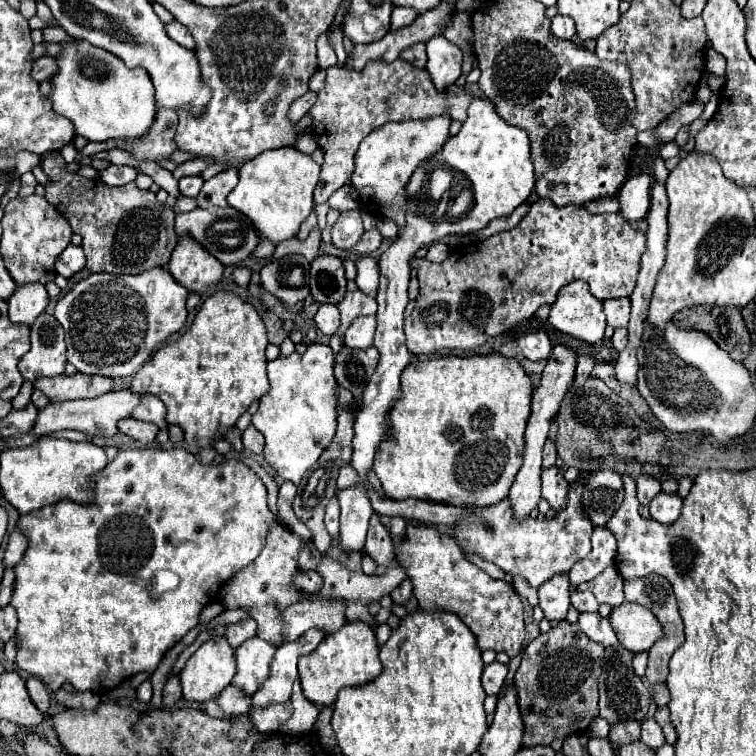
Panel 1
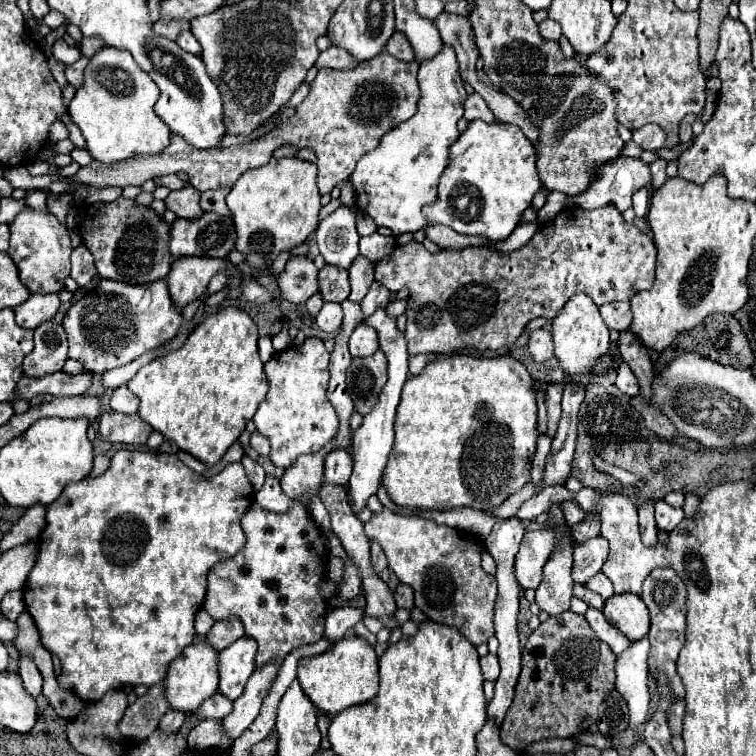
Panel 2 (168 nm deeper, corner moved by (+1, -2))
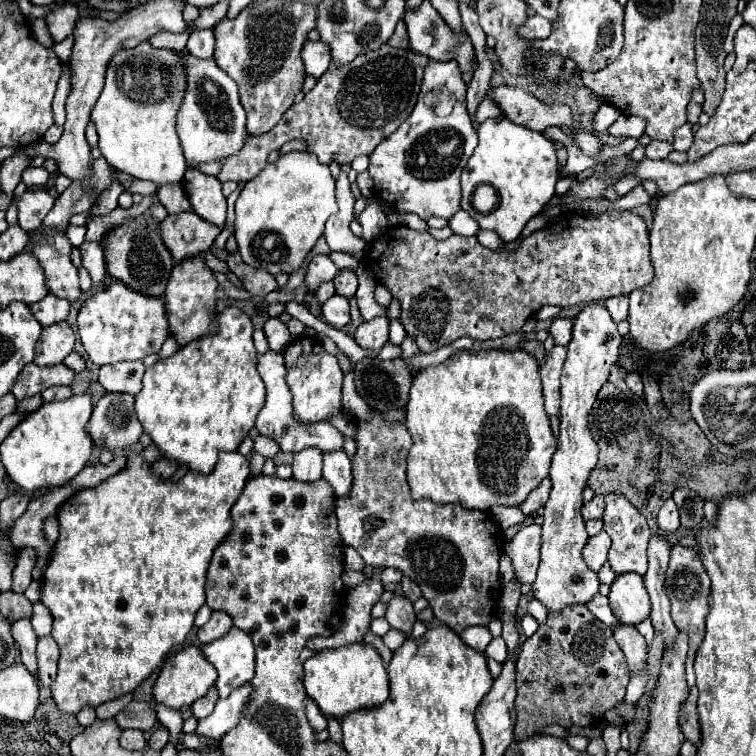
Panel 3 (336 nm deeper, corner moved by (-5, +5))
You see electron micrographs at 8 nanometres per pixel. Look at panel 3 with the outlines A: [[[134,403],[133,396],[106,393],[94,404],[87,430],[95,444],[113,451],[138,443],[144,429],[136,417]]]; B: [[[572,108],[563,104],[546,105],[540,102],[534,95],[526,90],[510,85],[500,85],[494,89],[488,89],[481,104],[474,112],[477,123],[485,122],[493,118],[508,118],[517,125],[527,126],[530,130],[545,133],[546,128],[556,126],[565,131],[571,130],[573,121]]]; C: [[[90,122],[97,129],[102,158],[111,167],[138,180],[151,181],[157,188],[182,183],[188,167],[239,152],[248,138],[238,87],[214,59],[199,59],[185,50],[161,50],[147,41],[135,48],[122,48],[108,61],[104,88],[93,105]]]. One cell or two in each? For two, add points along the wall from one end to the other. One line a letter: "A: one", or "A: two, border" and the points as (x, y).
A: one
B: two, border (492, 89), (489, 93), (489, 98), (499, 108), (503, 116)
C: two, border (176, 52), (175, 55), (183, 68), (185, 87), (175, 112), (175, 128), (188, 166)

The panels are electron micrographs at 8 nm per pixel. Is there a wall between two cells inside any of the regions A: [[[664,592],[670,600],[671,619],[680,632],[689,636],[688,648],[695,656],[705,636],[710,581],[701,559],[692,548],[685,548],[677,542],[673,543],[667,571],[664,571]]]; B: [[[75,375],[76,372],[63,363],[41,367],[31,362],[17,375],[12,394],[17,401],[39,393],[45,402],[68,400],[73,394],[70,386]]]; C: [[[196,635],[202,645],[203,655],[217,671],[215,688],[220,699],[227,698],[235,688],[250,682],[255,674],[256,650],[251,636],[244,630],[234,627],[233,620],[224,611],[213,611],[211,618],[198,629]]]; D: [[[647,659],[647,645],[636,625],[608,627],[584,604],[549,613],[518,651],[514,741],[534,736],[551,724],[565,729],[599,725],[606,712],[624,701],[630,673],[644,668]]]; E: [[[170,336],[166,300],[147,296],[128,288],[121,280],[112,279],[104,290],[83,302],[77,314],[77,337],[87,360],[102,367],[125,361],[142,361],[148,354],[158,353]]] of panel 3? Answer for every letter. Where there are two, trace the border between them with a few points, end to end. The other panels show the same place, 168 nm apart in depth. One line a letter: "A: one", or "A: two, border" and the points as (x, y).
A: one
B: two, border (69, 386), (50, 385), (41, 393)
C: two, border (233, 626), (222, 636), (202, 645)
D: two, border (612, 627), (612, 637), (624, 655), (629, 673)
E: one

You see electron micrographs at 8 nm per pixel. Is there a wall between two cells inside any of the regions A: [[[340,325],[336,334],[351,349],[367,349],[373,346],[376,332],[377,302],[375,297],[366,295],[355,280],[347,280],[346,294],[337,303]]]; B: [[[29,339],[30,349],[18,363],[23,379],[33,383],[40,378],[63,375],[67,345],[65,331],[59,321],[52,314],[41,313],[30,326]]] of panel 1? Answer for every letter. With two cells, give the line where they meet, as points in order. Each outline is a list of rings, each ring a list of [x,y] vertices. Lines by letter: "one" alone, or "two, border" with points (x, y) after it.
A: two, border (374, 316), (356, 316), (345, 328), (342, 340)
B: one

